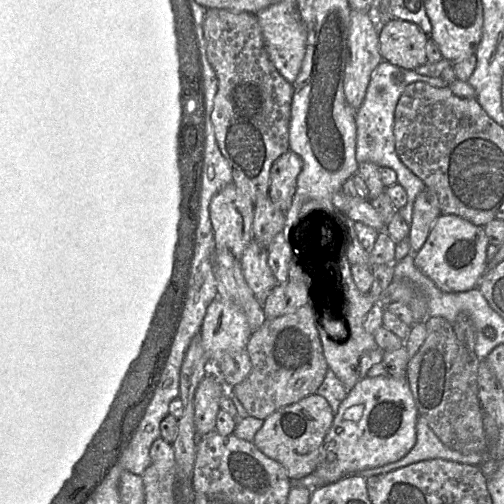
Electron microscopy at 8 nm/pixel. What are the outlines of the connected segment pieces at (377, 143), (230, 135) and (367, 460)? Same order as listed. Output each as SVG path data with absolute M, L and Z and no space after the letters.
M382 60L371 74L366 95L360 108L355 111L356 137L356 160L358 164L371 162L380 167L387 167L395 171L397 184L401 185L407 193L407 203L399 213L410 226L413 214L413 204L419 193L426 186L410 169L399 159L395 151L393 133L394 112L400 95L407 86L415 82L424 82L435 88L444 88L446 83L440 77L433 78L417 74L415 70L405 70L389 62Z
M208 8L203 23L207 59L216 72L218 91L211 120L224 158L229 162L233 182L254 202L269 197L270 171L273 163L289 148L289 127L293 85L288 83L271 62L256 14Z
M361 378L340 404L324 438L321 459L313 473L322 479L323 485L327 485L362 470L400 460L416 443L418 416L407 378Z

